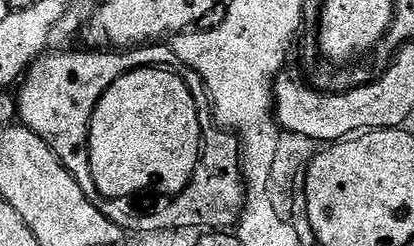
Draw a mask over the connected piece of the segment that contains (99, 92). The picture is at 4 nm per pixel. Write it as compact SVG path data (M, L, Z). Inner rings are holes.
M136 45L130 49L82 49L44 53L31 64L17 94L17 119L28 127L61 161L61 165L81 185L81 193L93 201L93 209L101 209L105 217L115 219L118 204L101 197L91 173L88 134L91 118L109 85L125 73L146 67L164 67L170 71L180 66L177 53L169 45Z

